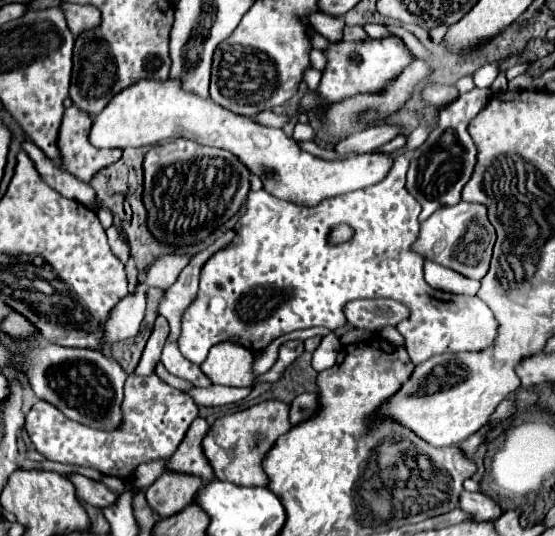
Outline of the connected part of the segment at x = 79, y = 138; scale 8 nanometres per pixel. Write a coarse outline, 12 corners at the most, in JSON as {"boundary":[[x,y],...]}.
{"boundary":[[65,109],[57,143],[63,169],[89,183],[121,149],[89,143],[93,117]]}

